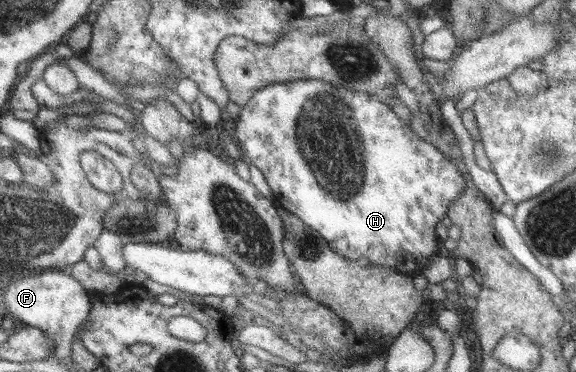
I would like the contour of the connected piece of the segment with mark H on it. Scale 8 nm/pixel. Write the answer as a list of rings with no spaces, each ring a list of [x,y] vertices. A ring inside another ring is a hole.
[[[319,79],[272,84],[258,91],[250,102],[240,109],[236,123],[235,138],[241,145],[242,158],[263,173],[273,191],[275,203],[294,213],[306,226],[314,229],[339,255],[359,265],[381,265],[412,277],[421,274],[431,254],[435,254],[435,244],[437,244],[435,226],[441,222],[445,214],[448,214],[450,207],[463,195],[467,187],[466,178],[463,177],[461,170],[453,161],[448,160],[442,149],[438,149],[430,141],[423,140],[393,108],[379,100],[378,96],[365,91],[347,90],[347,87],[333,86]]]

